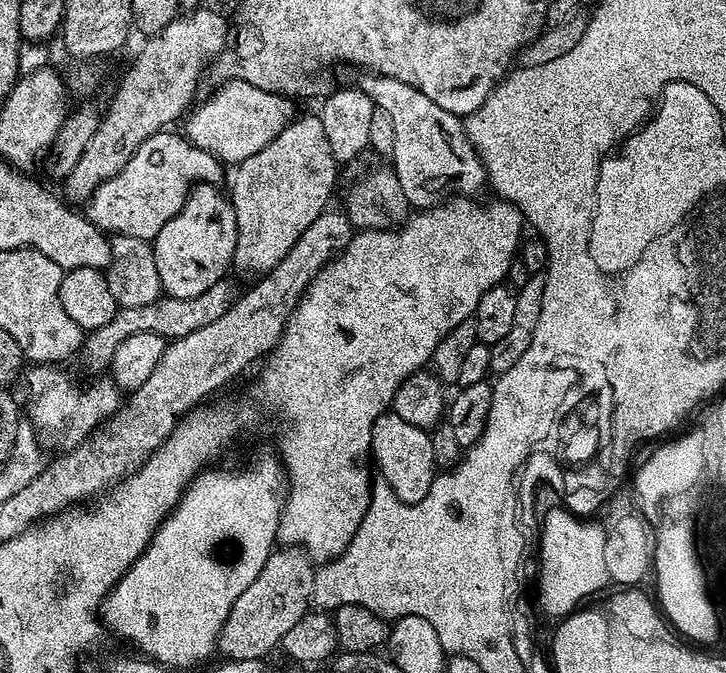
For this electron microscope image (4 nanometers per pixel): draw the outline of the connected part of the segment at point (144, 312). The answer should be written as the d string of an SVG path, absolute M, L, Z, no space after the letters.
M225 278L214 282L214 286L206 290L206 294L194 294L194 298L174 298L164 294L160 299L150 302L150 306L120 308L114 314L114 318L106 322L106 326L98 326L98 330L85 335L82 345L85 366L90 371L96 372L92 374L103 373L100 371L103 368L105 371L112 363L114 350L118 350L118 346L122 346L122 342L130 338L130 334L158 334L167 342L186 338L186 334L194 334L194 330L202 330L202 326L210 326L210 322L222 318L222 314L226 314L226 310L230 310L232 306L234 293L232 294L230 281L231 279Z

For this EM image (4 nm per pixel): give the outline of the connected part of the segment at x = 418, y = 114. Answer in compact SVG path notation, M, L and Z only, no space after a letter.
M363 73L358 86L371 98L377 109L390 115L394 127L394 146L390 153L391 171L395 172L402 194L413 209L434 208L453 198L476 198L486 188L486 173L474 150L461 117L430 102L422 90L406 86L396 78Z

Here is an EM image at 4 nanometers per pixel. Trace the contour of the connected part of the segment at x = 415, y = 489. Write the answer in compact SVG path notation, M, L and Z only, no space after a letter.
M395 410L385 412L374 422L370 456L373 461L376 459L379 479L385 480L404 504L422 502L438 474L431 435L425 429L410 426L410 422L398 418Z

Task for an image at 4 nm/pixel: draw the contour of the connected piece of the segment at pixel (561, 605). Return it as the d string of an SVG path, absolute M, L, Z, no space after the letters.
M562 506L551 507L541 519L536 584L538 580L538 602L550 616L567 616L583 603L582 599L600 591L611 581L604 553L607 529L594 521L575 516Z

